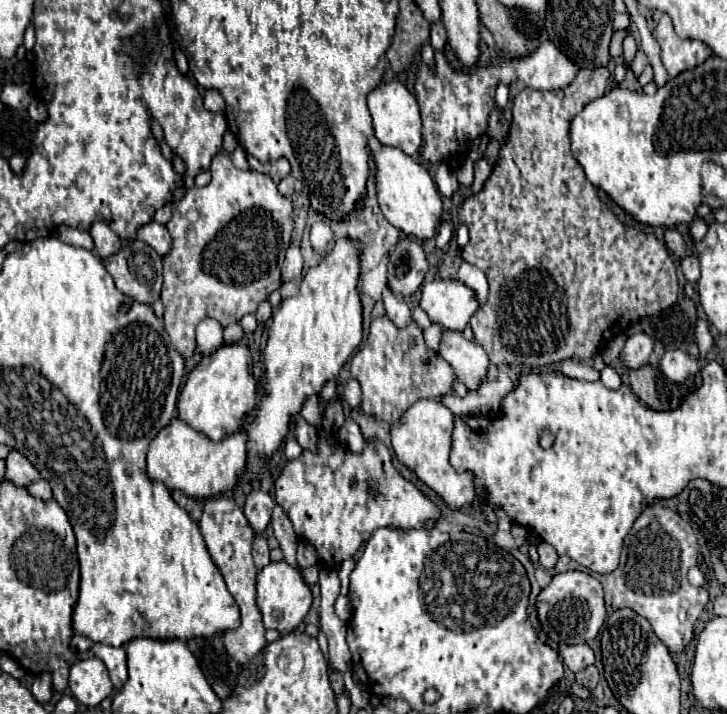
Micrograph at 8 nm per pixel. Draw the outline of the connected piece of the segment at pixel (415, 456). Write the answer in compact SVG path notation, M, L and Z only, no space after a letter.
M416 401L392 427L392 449L402 465L416 473L432 491L436 491L450 509L460 509L474 501L472 473L456 473L448 461L452 445L452 411L438 401Z

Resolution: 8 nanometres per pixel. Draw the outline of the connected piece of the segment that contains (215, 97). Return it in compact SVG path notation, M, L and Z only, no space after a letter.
M216 89L206 91L206 95L204 95L204 107L208 111L212 111L212 113L222 113L224 111L224 99L222 99L222 95Z

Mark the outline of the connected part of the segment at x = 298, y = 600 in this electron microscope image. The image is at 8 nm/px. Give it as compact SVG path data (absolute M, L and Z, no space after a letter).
M286 561L270 563L258 571L258 607L264 617L266 629L278 629L282 635L294 631L306 617L312 607L312 591L308 583L300 577L294 567L288 567Z

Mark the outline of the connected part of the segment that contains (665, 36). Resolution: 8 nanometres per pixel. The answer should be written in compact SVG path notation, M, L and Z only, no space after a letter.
M662 15L658 21L658 27L654 31L654 37L660 43L662 49L662 63L670 77L676 77L680 71L686 71L688 67L696 67L708 59L710 51L702 41L696 39L680 39L672 27L672 21L668 15Z

